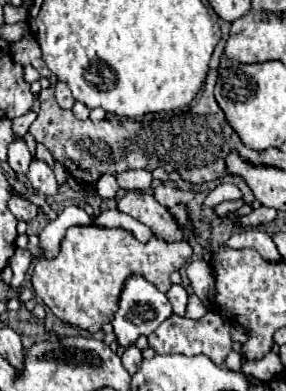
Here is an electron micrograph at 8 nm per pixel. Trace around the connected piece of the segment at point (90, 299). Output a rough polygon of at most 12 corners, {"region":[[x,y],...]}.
{"region":[[72,226],[36,260],[34,294],[94,334],[130,274],[160,292],[192,256],[186,240]]}

